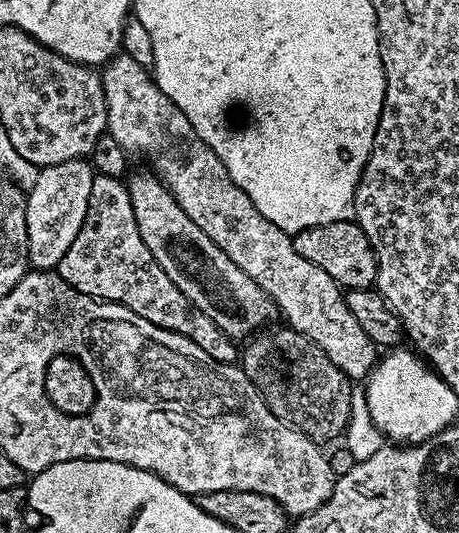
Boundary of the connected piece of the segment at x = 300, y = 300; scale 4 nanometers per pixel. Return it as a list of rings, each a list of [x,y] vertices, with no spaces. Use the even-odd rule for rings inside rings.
[[[119,51],[111,61],[101,66],[100,76],[106,100],[106,132],[112,135],[112,139],[116,139],[116,143],[120,143],[128,155],[142,153],[143,159],[151,165],[147,166],[154,176],[162,178],[162,184],[169,187],[176,203],[184,207],[184,215],[188,215],[188,219],[192,219],[192,223],[196,223],[196,227],[200,227],[200,231],[204,231],[204,235],[208,235],[208,239],[212,239],[212,243],[216,243],[216,247],[220,247],[220,251],[224,251],[224,255],[228,255],[228,259],[232,259],[232,263],[236,263],[236,267],[240,267],[240,271],[252,279],[252,283],[256,283],[273,299],[275,310],[286,316],[285,324],[289,328],[312,339],[312,343],[316,343],[316,347],[320,347],[320,351],[324,351],[324,355],[328,355],[328,359],[332,359],[332,363],[336,363],[346,377],[369,377],[380,356],[380,349],[372,339],[368,339],[368,335],[364,335],[364,327],[360,327],[360,323],[356,323],[348,311],[343,290],[334,282],[332,275],[328,275],[328,271],[320,271],[316,263],[308,263],[308,259],[296,251],[291,234],[285,233],[276,227],[276,223],[264,219],[264,215],[256,211],[252,199],[248,199],[248,195],[244,195],[244,191],[232,183],[228,167],[220,163],[216,151],[212,151],[212,147],[208,147],[208,143],[196,135],[196,127],[188,123],[188,115],[184,115],[184,111],[180,111],[180,107],[176,107],[176,103],[172,103],[164,91],[160,91],[151,72],[140,67],[132,55]]]

